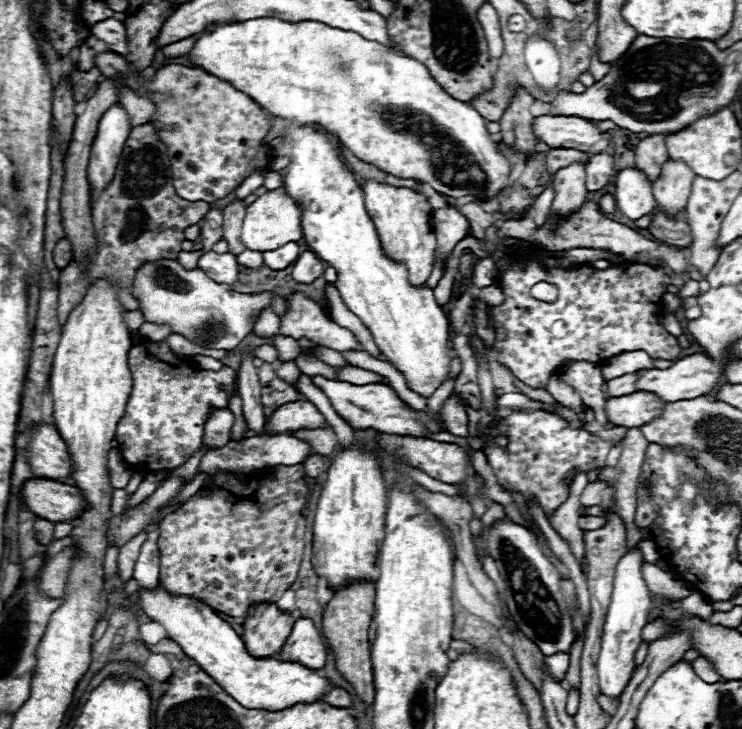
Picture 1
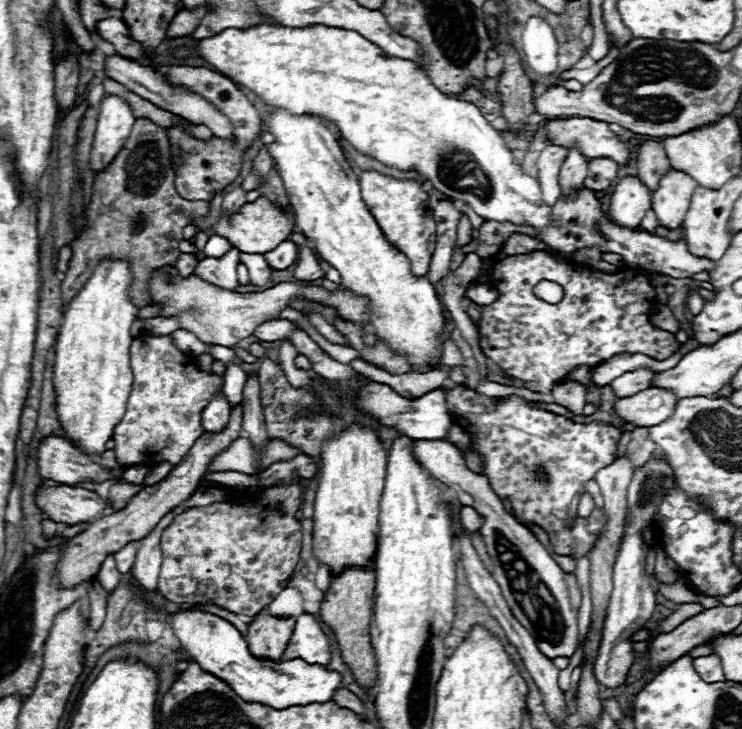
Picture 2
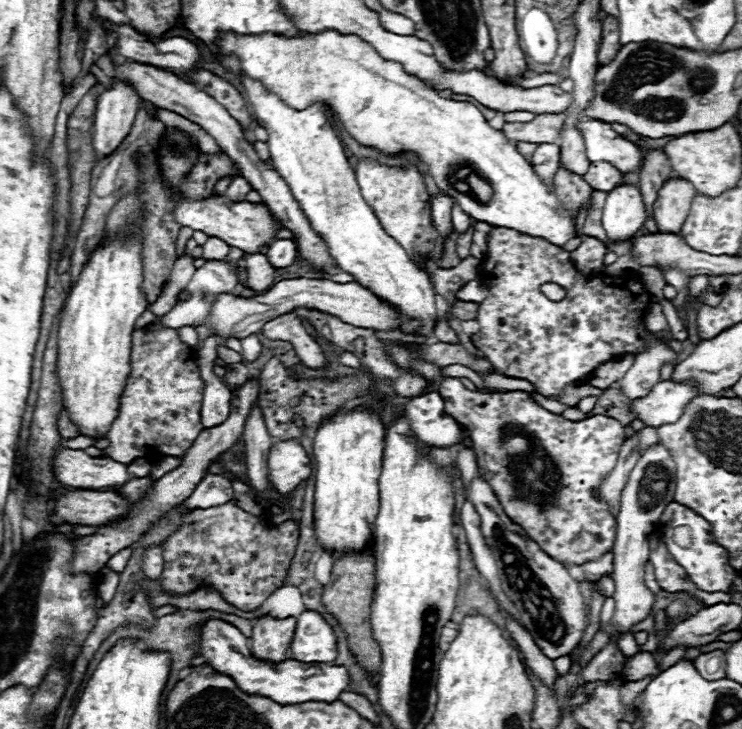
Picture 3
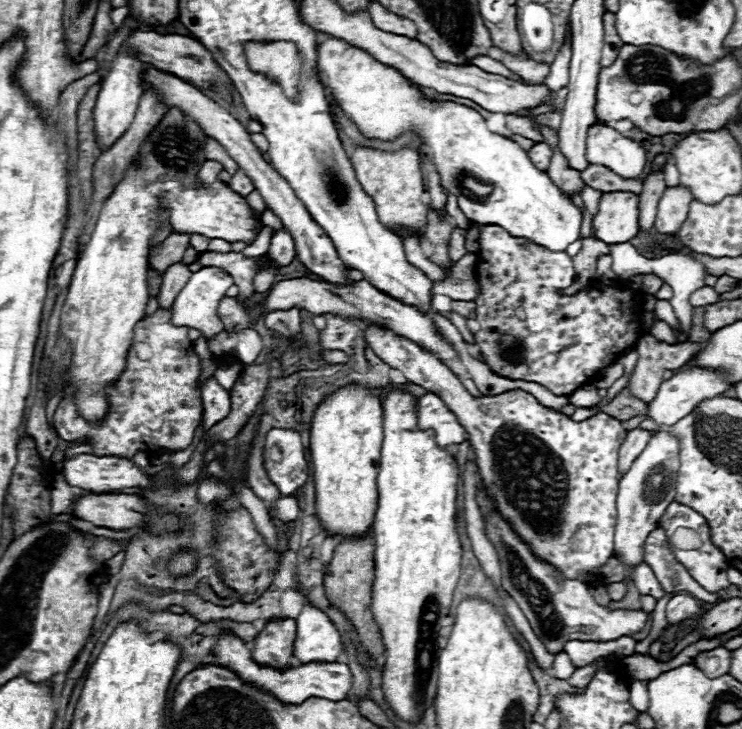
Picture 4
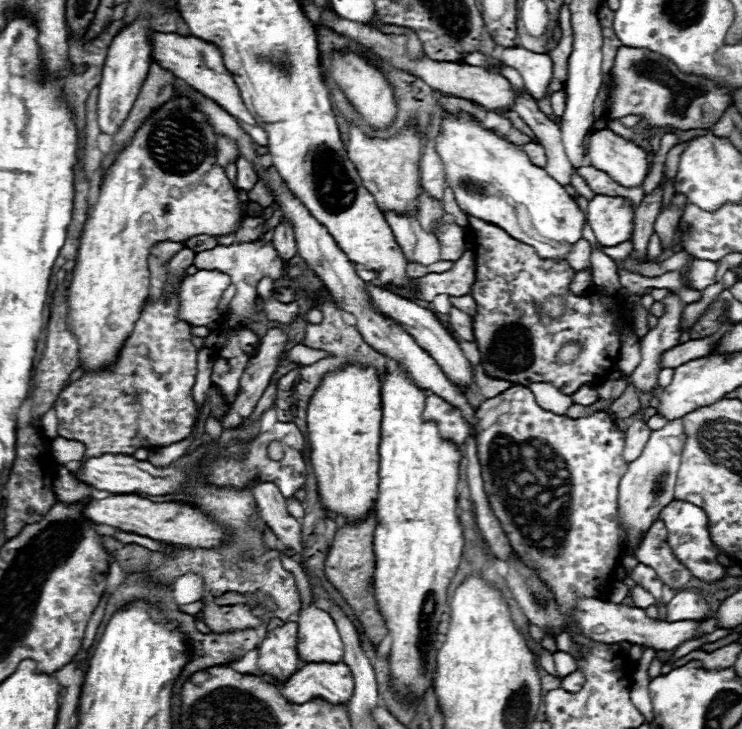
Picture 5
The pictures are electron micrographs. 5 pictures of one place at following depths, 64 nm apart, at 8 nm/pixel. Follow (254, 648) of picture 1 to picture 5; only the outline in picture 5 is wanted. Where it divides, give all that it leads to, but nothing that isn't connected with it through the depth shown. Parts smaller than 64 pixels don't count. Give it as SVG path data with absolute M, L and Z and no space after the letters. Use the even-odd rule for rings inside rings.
M286 622L270 630L258 646L258 668L266 676L284 684L294 672L298 672L304 662L296 650L298 644L298 624Z

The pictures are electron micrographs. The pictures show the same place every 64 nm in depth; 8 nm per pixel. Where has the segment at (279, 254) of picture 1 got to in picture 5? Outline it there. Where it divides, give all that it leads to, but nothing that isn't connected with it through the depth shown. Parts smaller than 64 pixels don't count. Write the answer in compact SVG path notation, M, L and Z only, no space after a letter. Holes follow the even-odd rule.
M282 220L274 230L274 248L280 252L280 258L286 262L296 254L296 238L294 228L288 220Z

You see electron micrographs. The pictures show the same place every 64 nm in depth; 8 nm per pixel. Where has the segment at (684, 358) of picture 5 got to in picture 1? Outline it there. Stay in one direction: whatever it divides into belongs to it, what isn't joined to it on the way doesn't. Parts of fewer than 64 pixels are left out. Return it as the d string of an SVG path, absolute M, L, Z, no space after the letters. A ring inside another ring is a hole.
M638 372L636 374L624 374L624 376L608 382L608 392L610 392L610 396L632 394L632 392L636 392L636 382L638 382Z

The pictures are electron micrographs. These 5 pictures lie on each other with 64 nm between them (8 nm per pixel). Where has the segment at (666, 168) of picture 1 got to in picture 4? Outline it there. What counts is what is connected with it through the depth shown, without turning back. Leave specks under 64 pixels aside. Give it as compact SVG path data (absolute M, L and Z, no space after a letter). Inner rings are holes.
M682 186L666 188L664 196L658 204L654 228L664 236L676 234L688 216L690 202L692 202L692 194L688 188L682 188Z

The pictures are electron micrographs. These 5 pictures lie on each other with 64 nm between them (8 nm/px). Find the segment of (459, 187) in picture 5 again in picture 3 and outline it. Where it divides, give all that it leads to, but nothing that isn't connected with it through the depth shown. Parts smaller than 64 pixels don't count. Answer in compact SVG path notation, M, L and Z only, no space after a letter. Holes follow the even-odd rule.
M334 30L302 38L228 34L220 46L224 52L236 52L242 70L278 94L288 106L302 110L312 102L322 102L338 114L348 134L360 144L374 146L386 154L412 152L418 156L432 174L434 184L458 200L470 218L512 228L560 248L572 238L574 220L562 208L556 192L548 192L548 186L504 132L492 130L476 106L440 98L434 88L406 74L398 62L382 60L358 36L342 36ZM456 166L472 168L472 172L492 184L494 196L488 204L452 188L448 178Z

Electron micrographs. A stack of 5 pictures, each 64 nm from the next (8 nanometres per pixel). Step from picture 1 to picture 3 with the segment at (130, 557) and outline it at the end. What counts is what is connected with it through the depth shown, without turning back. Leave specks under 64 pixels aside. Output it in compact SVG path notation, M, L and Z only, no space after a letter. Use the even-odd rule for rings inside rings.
M124 548L124 550L120 550L118 554L114 554L114 556L106 562L106 566L108 566L110 570L114 570L114 572L122 572L122 570L126 568L126 562L128 562L130 554L132 554L132 548Z

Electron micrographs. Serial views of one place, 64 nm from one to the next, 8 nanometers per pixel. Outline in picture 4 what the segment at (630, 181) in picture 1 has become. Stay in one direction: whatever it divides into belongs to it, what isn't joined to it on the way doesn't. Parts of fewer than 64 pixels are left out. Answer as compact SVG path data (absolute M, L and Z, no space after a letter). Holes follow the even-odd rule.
M630 192L602 194L592 228L594 236L606 244L632 240L638 232L638 196Z

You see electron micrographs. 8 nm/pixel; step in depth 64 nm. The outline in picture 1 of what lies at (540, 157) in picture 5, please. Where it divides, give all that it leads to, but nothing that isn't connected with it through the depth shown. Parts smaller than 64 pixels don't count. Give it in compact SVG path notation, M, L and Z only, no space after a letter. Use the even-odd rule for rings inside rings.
M550 148L550 150L544 152L546 172L548 172L552 178L554 178L554 174L556 174L560 168L572 164L574 160L586 162L586 160L588 160L588 154L578 152L578 150L574 150L574 148ZM550 180L550 182L548 182L548 186L546 186L546 190L544 190L544 192L538 196L538 200L536 200L534 222L536 222L538 226L546 220L546 214L550 212L552 202L554 202L554 184L552 184L552 180Z

